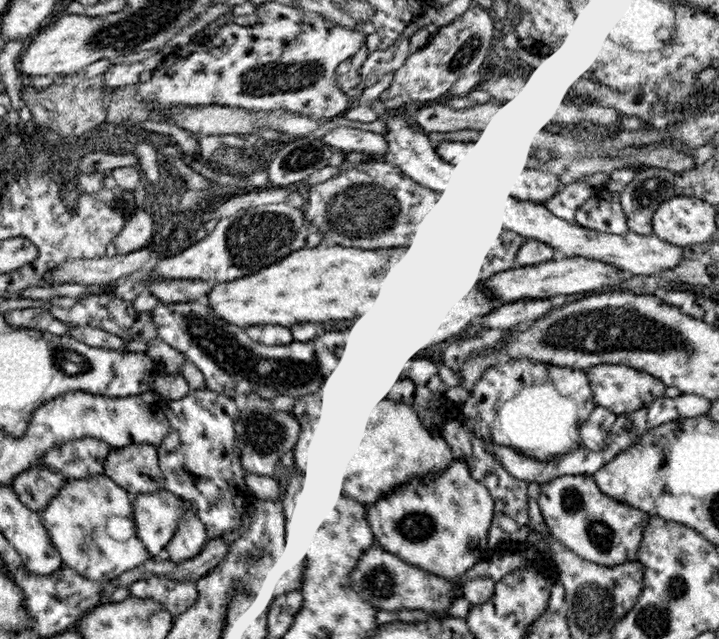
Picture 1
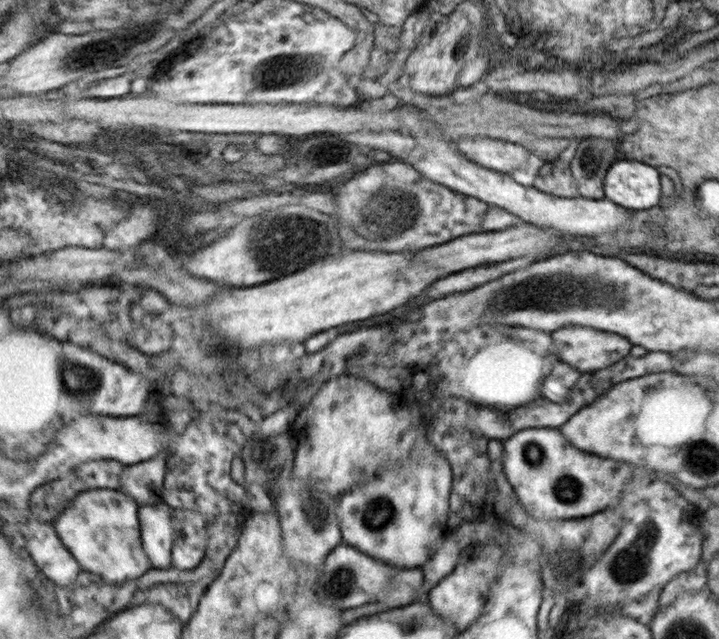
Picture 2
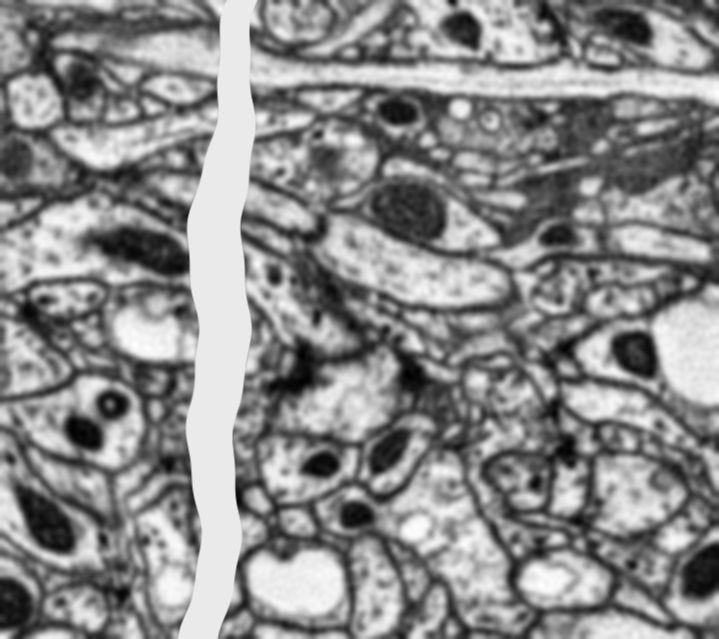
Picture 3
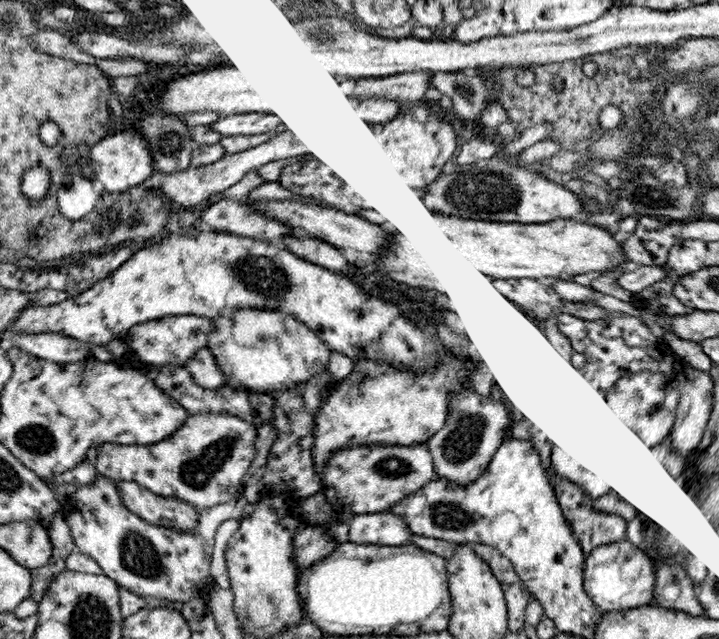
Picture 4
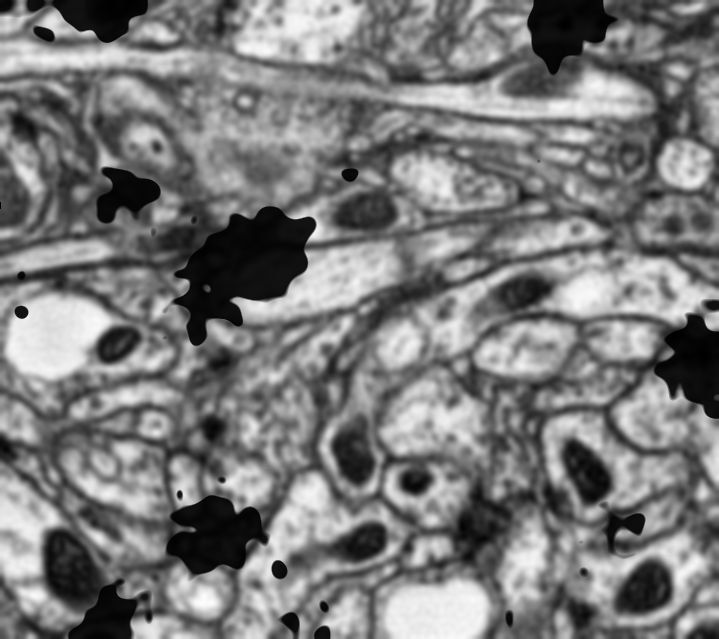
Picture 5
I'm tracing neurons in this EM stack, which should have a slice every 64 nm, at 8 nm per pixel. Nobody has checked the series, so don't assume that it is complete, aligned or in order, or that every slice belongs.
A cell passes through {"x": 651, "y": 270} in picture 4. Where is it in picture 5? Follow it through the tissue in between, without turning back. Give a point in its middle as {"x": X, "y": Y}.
{"x": 234, "y": 338}

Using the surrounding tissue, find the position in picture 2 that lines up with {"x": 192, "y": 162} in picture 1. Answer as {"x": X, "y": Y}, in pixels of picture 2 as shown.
{"x": 199, "y": 160}

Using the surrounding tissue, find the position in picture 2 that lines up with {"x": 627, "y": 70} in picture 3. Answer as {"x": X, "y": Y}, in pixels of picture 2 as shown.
{"x": 76, "y": 98}

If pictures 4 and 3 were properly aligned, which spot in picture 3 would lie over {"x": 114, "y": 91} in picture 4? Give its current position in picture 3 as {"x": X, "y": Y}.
{"x": 37, "y": 34}

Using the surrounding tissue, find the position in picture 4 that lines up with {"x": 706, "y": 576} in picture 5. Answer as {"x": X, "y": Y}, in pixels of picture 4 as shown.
{"x": 83, "y": 543}

